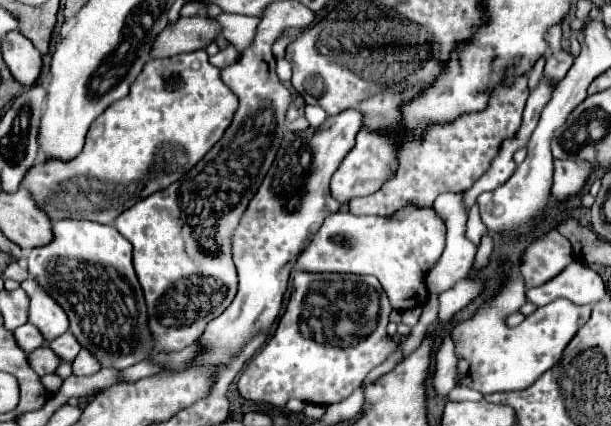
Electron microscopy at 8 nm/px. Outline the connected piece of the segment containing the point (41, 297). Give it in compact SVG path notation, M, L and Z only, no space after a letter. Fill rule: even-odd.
M26 278L22 282L22 288L30 298L28 322L40 330L46 344L64 334L68 330L66 312L50 296L46 296L46 292L38 288L38 284L34 284L34 278Z

